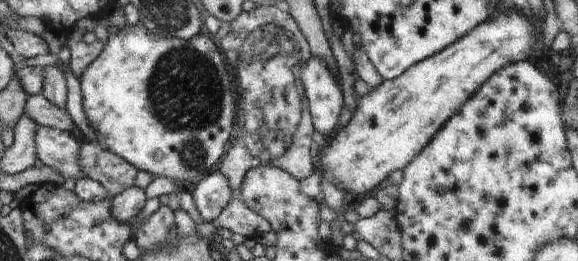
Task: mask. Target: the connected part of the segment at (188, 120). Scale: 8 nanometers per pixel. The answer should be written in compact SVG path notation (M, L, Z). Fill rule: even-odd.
M124 24L124 27L119 29L116 34L109 36L101 54L83 71L79 80L84 110L89 124L97 132L97 138L99 138L97 143L109 149L113 154L124 158L139 171L151 172L153 176L165 177L184 185L191 184L194 187L205 175L213 172L213 166L223 158L230 140L235 136L236 130L239 129L236 124L236 117L239 114L235 106L235 101L237 101L236 83L231 81L231 74L225 66L221 50L217 47L216 38L212 36L199 33L188 39L178 39L173 35L161 36L155 34L155 32L147 30L145 25Z

